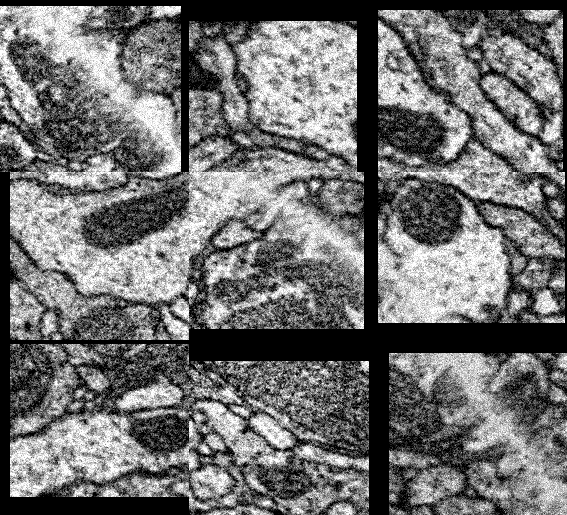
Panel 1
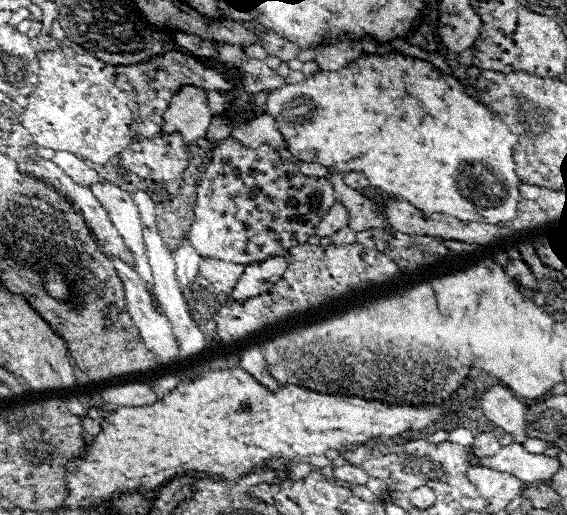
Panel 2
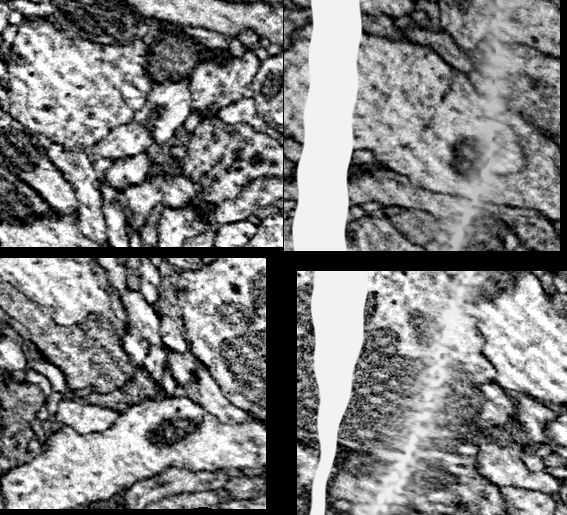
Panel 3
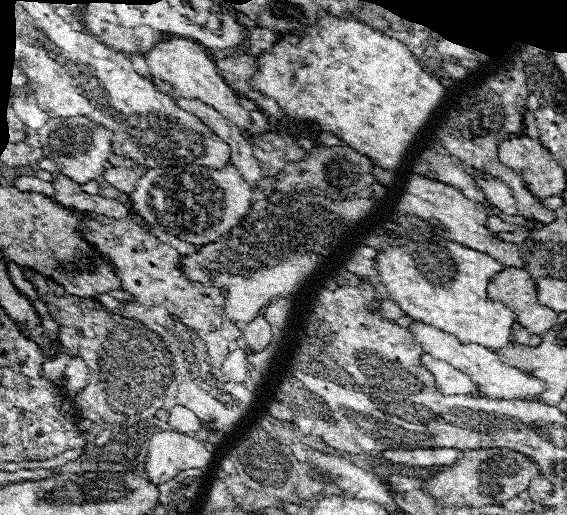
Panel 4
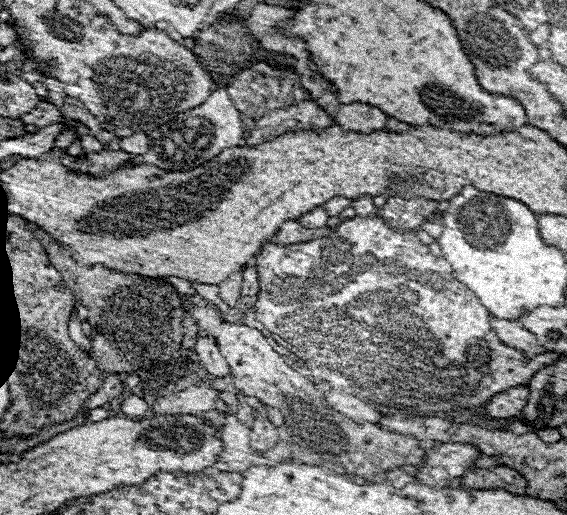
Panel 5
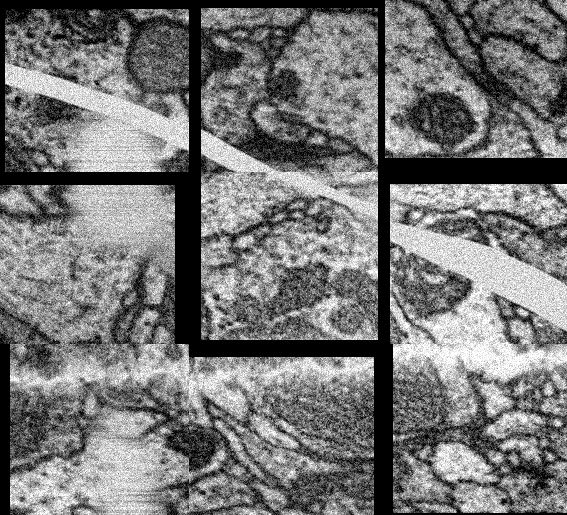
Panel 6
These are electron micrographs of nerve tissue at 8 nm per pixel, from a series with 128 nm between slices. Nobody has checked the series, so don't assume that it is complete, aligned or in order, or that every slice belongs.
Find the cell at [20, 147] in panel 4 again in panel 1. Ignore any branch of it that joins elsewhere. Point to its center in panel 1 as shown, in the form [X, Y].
[9, 144]

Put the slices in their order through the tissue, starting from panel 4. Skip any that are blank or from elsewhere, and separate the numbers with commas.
4, 5, 1, 6, 3, 2

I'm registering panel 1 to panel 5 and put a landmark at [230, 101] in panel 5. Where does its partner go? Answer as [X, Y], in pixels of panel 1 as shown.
[164, 109]

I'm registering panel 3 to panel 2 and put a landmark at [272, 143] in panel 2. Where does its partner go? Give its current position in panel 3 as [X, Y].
[250, 118]

